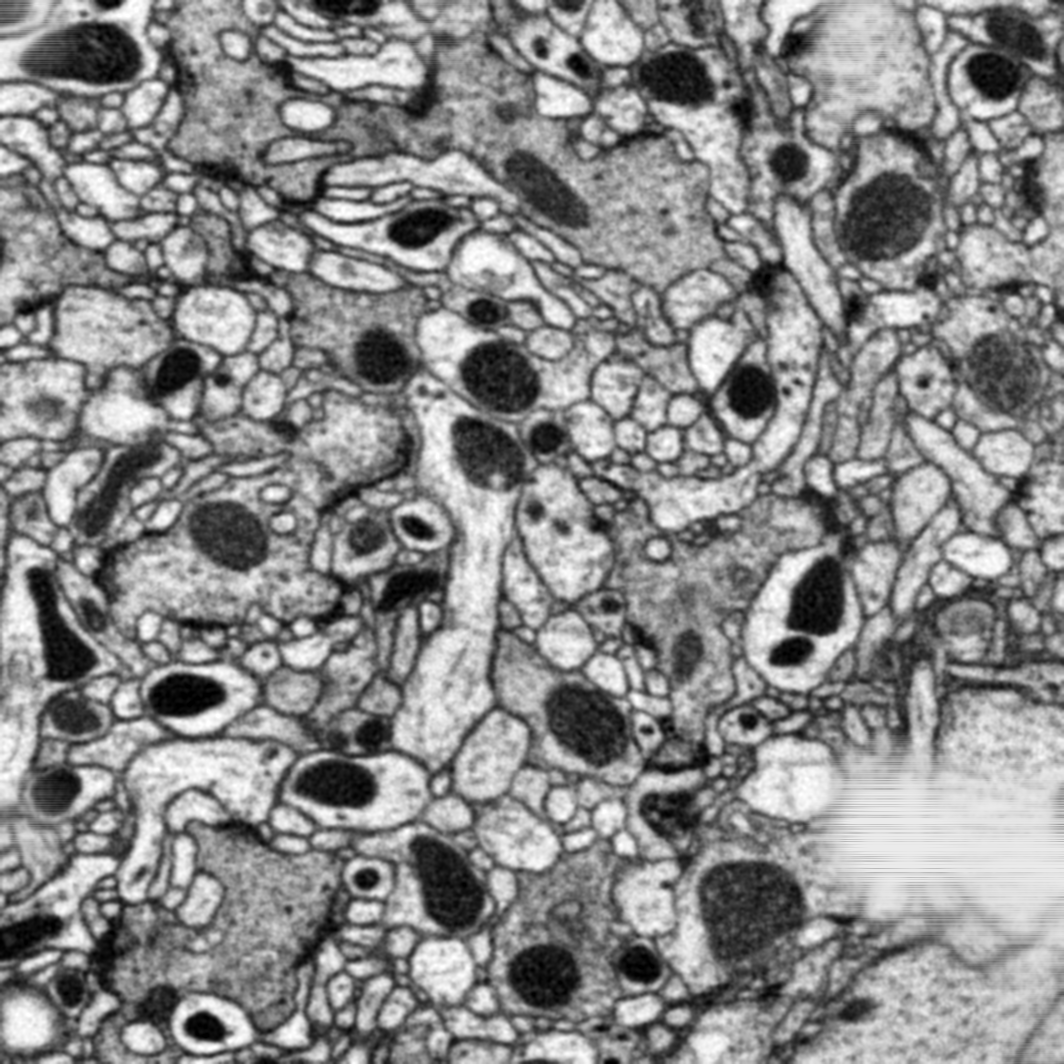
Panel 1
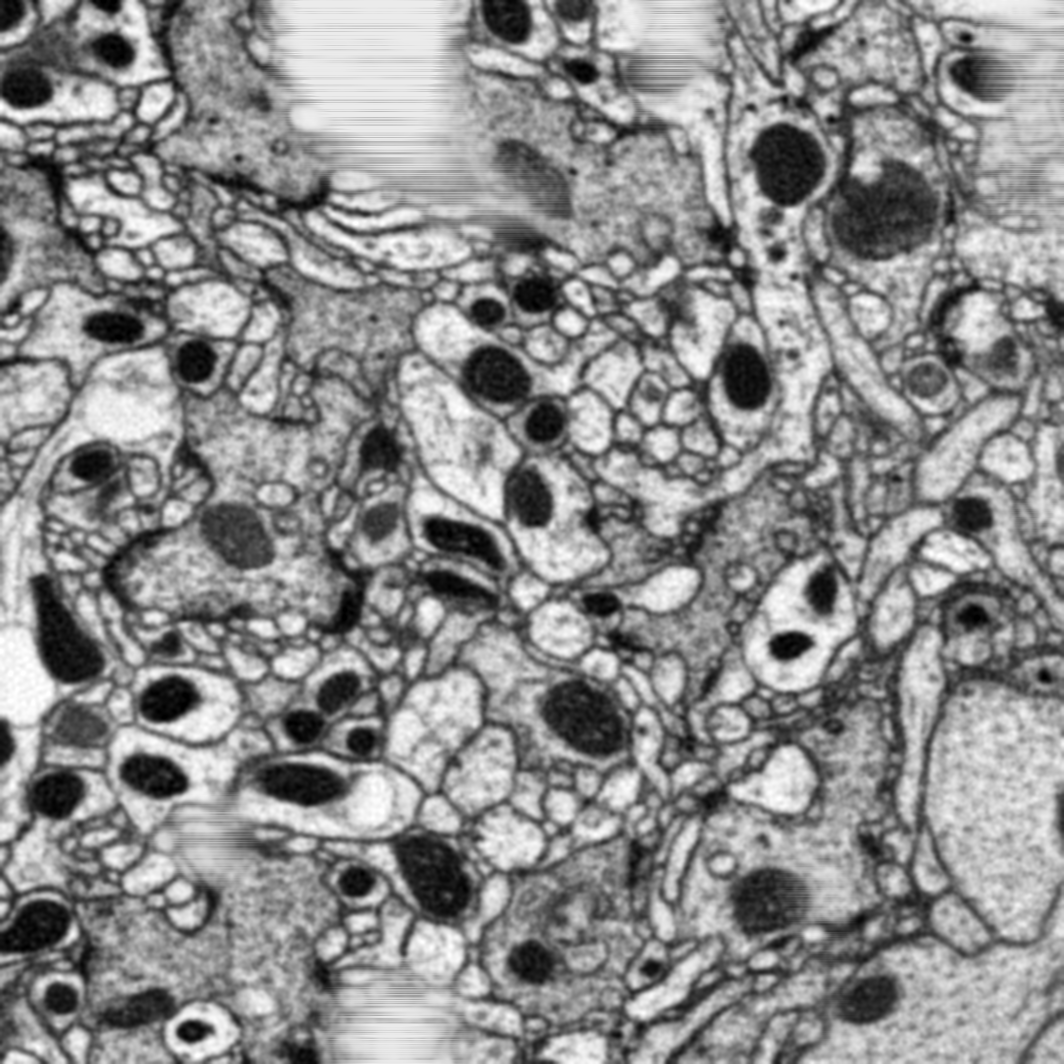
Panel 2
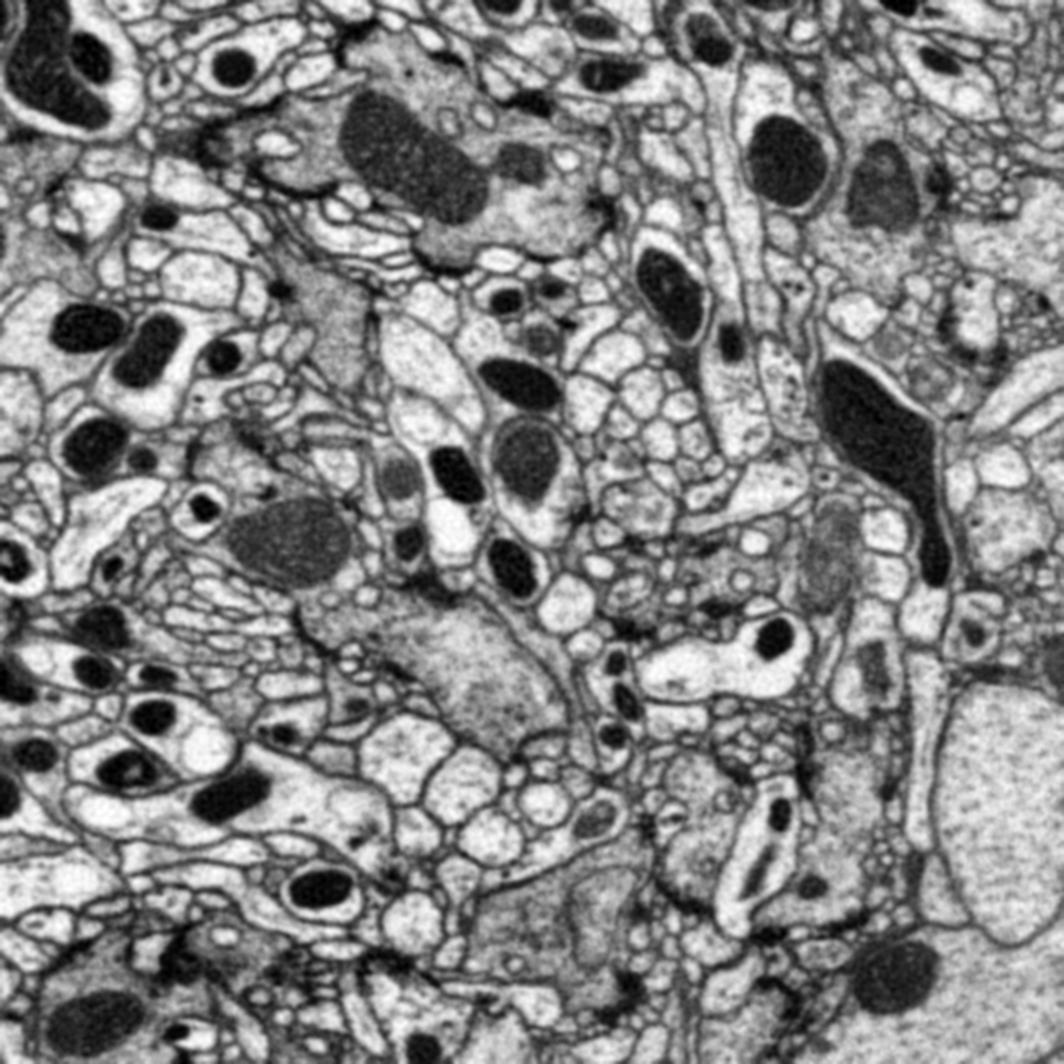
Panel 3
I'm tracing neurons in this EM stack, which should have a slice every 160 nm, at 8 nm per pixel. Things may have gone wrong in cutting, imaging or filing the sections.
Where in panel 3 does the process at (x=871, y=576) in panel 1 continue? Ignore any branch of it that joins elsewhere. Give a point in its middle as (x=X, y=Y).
(x=962, y=484)

